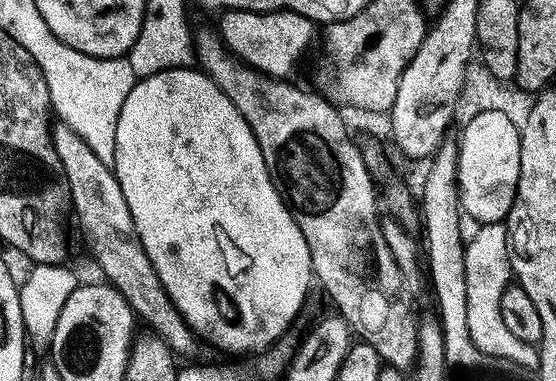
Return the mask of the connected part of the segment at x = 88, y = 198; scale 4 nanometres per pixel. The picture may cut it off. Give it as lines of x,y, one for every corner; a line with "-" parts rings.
57,125
52,132
52,143
58,152
58,160
62,160
64,165
62,174
66,179
66,190
72,194
72,206
76,209
76,214
80,217
80,226
84,229
84,238
92,242
92,252
96,256
96,262
100,265
100,270
105,274
107,281
116,289
121,296
130,304
130,308
136,313
137,319
149,326
151,333
157,338
161,338
165,344
172,349
173,354
183,356
188,354
198,345
196,333
186,324
186,320
178,312
178,308
170,300
154,264
150,264
150,256
146,256
146,248
138,236
138,228
134,224
134,216
130,216
130,204
126,204
126,196
122,196
122,184
118,184
116,171
113,167
102,164
98,156
94,156
90,144
78,136
68,126

